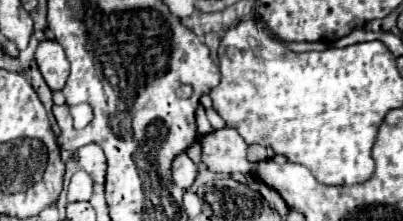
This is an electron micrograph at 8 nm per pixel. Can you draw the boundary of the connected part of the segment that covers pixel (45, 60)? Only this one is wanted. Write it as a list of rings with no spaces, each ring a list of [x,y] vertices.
[[[56,40],[40,42],[40,48],[36,50],[36,62],[40,66],[40,72],[46,80],[46,84],[52,90],[60,90],[66,84],[68,60],[64,56],[62,46]]]

